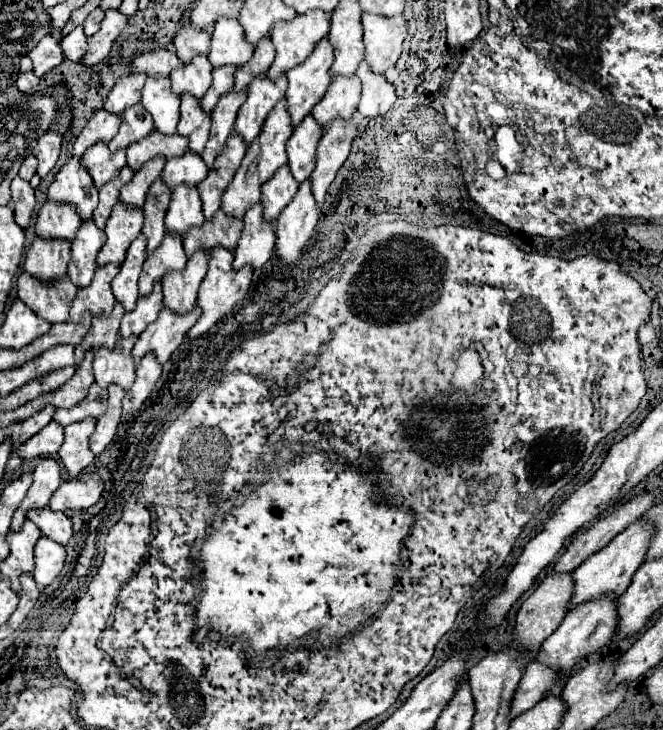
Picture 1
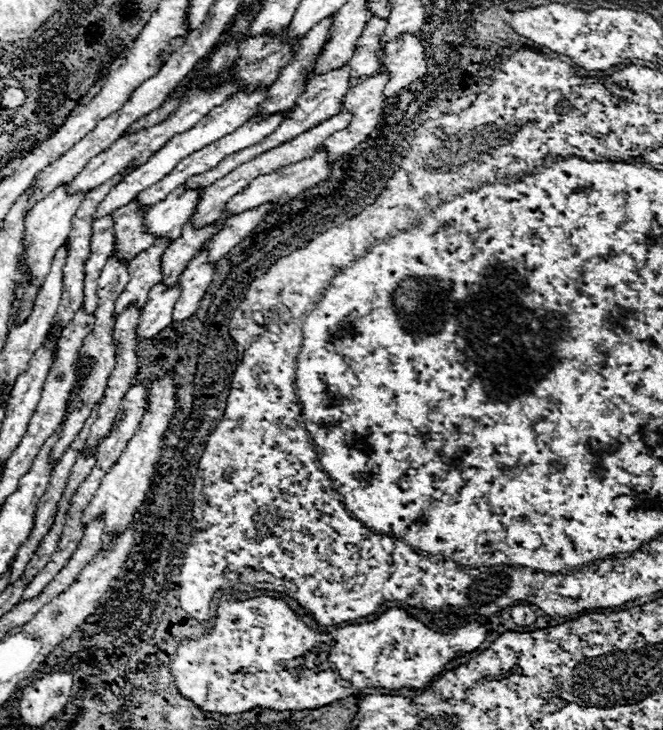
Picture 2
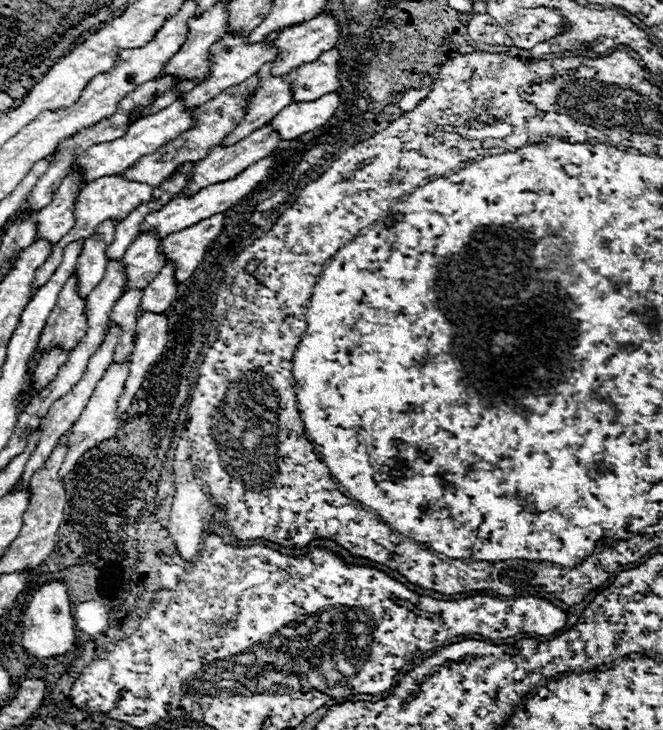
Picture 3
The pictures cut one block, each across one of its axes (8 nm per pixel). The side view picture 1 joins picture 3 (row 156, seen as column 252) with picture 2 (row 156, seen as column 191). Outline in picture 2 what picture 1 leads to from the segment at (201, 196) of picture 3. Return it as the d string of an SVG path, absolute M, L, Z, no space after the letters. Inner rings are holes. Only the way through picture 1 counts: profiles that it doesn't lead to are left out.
M378 72L376 76L370 76L370 78L366 78L364 82L360 82L360 84L356 84L356 86L352 86L350 88L350 92L346 94L346 98L344 98L344 110L346 112L354 112L354 118L352 118L352 122L350 122L350 128L346 128L346 130L342 130L342 132L334 132L334 136L330 136L330 140L326 140L326 144L324 144L324 150L328 152L328 160L332 162L332 160L336 160L338 156L342 156L342 154L346 154L346 152L350 152L352 148L356 148L360 142L364 142L370 134L372 134L372 130L378 126L378 122L382 120L382 112L384 112L384 106L386 106L386 102L388 102L388 98L384 96L384 86L388 84L388 74L386 72Z

